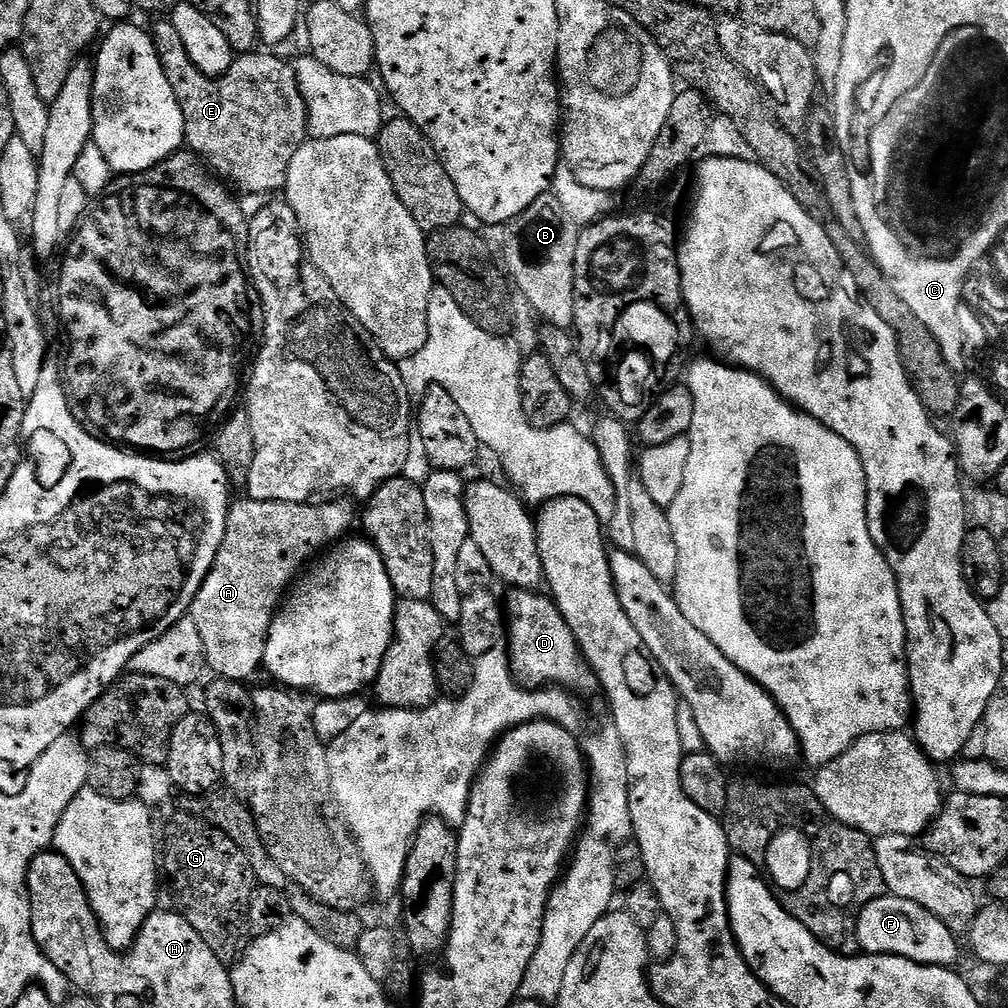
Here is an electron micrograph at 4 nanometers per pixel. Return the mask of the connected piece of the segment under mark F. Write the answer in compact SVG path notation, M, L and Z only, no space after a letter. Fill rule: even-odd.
M891 894L879 896L860 911L856 933L861 949L869 956L901 956L919 964L944 960L949 966L955 965L960 956L960 944L953 929L934 918L930 910L922 910L922 906Z

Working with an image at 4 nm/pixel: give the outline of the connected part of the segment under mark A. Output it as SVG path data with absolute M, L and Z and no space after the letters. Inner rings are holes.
M241 498L237 504L235 501L229 507L226 534L222 538L218 558L214 558L214 566L210 574L206 574L190 609L190 619L194 626L198 626L198 634L202 638L207 667L213 668L217 677L248 682L256 671L261 671L268 631L286 593L305 571L304 563L307 560L315 561L321 553L331 549L351 533L348 532L352 528L351 506L353 507L344 498L328 498L323 502L307 504L258 502Z

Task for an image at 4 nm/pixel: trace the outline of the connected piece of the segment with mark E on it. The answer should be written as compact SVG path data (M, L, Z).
M264 50L237 55L225 76L207 76L193 64L184 62L181 63L180 76L172 74L168 77L184 115L184 138L187 147L195 152L217 177L223 178L229 185L237 184L241 188L239 191L244 194L279 193L288 177L294 154L298 154L298 150L309 139L306 102L302 98L302 90L298 88L298 78L294 78L291 63L287 59L279 60L276 56L267 56L260 51Z

